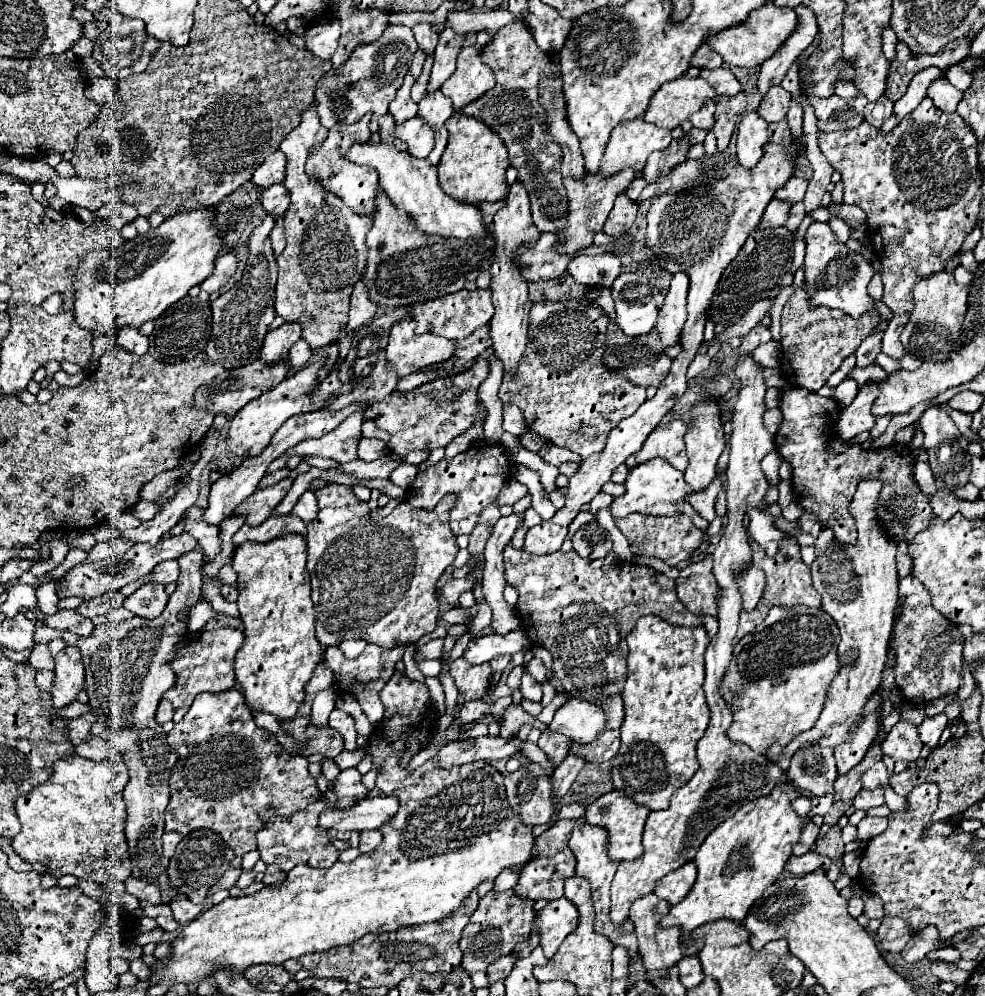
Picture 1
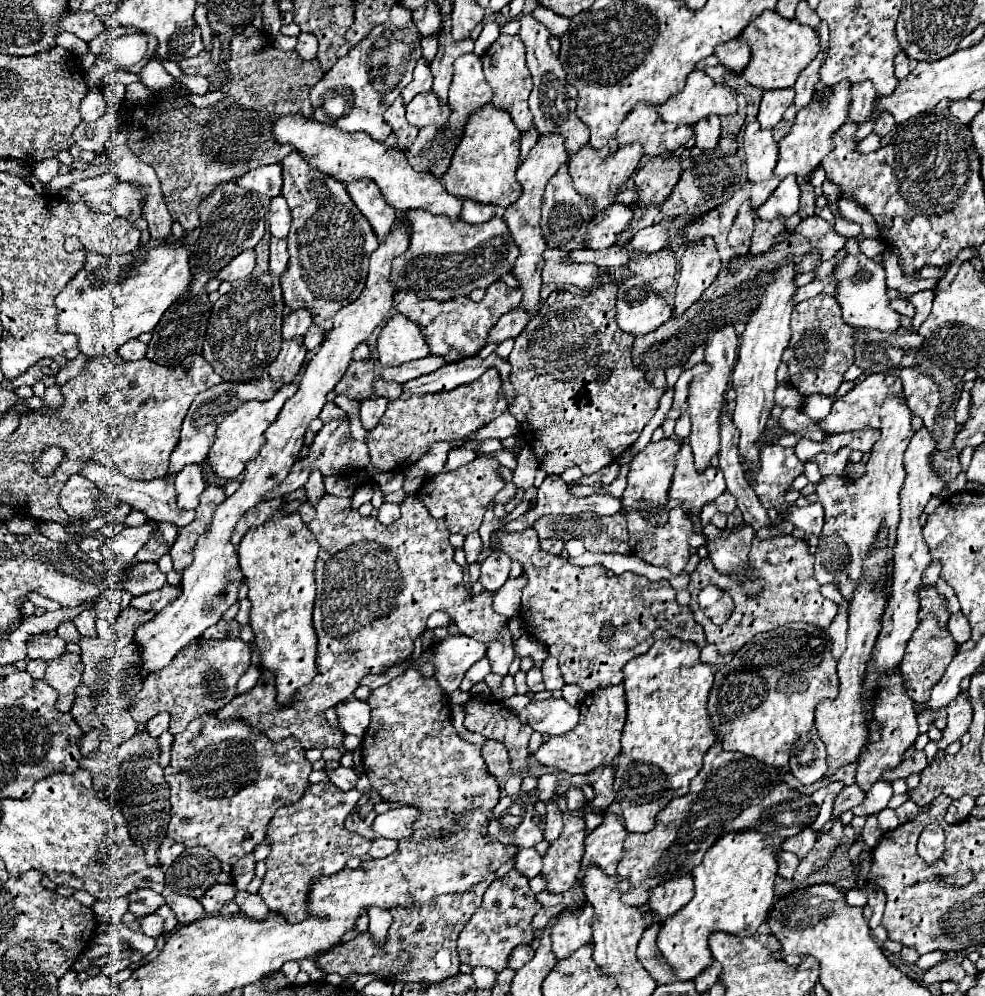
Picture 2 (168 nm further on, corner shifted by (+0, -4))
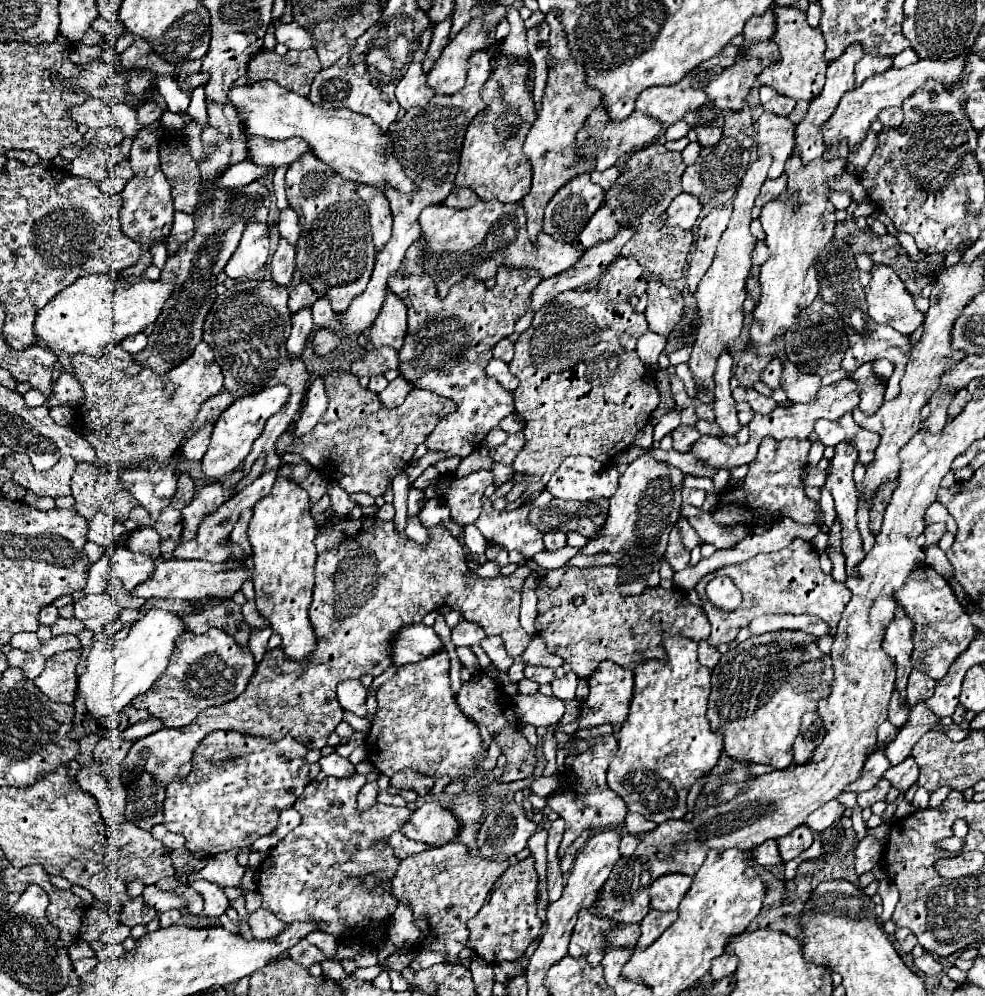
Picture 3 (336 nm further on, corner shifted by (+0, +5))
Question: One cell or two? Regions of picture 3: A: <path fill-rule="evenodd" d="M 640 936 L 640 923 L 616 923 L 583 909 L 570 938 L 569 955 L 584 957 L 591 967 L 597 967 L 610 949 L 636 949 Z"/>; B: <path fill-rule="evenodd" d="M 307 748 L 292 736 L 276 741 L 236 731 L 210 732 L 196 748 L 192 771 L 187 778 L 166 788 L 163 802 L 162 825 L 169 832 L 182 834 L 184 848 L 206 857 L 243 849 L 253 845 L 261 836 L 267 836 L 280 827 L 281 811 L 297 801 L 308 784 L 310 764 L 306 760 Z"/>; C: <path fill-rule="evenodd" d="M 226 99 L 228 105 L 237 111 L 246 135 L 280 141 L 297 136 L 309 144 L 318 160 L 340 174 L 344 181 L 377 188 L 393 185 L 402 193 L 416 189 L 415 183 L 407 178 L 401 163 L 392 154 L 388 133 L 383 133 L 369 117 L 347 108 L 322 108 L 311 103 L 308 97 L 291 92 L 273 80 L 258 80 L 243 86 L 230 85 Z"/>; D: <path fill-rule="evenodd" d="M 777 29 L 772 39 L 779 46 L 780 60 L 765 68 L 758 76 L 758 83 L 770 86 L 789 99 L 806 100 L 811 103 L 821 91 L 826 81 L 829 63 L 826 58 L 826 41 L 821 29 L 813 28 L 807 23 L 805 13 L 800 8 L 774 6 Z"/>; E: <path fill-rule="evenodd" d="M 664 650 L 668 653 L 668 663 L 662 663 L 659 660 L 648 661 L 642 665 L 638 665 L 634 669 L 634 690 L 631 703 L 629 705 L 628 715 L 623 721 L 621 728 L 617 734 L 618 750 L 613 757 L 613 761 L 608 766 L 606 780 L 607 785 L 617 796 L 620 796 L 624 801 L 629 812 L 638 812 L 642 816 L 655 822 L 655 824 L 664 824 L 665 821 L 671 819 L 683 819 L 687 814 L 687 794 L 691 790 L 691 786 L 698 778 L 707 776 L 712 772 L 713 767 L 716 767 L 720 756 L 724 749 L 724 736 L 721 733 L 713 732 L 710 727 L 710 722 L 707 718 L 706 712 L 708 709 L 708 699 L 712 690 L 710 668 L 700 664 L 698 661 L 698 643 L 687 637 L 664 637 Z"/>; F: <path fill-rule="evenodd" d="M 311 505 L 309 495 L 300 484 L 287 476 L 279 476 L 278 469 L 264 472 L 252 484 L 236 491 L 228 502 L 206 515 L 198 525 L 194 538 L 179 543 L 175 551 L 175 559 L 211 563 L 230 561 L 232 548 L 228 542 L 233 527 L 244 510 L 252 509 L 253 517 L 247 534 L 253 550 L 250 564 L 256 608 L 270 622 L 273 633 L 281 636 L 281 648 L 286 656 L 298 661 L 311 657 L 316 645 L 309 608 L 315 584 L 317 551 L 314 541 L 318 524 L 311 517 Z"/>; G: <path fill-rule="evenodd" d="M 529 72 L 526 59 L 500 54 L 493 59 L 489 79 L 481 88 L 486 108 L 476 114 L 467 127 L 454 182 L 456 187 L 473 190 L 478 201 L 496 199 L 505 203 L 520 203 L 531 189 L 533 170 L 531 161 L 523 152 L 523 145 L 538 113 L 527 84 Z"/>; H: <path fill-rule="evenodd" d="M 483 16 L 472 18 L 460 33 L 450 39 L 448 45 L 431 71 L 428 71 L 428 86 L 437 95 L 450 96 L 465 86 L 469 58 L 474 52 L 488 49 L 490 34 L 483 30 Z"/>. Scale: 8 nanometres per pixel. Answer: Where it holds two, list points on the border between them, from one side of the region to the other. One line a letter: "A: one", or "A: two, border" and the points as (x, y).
A: one
B: one
C: one
D: one
E: one
F: two, border (278, 475), (268, 494), (261, 497), (252, 508)
G: one
H: one

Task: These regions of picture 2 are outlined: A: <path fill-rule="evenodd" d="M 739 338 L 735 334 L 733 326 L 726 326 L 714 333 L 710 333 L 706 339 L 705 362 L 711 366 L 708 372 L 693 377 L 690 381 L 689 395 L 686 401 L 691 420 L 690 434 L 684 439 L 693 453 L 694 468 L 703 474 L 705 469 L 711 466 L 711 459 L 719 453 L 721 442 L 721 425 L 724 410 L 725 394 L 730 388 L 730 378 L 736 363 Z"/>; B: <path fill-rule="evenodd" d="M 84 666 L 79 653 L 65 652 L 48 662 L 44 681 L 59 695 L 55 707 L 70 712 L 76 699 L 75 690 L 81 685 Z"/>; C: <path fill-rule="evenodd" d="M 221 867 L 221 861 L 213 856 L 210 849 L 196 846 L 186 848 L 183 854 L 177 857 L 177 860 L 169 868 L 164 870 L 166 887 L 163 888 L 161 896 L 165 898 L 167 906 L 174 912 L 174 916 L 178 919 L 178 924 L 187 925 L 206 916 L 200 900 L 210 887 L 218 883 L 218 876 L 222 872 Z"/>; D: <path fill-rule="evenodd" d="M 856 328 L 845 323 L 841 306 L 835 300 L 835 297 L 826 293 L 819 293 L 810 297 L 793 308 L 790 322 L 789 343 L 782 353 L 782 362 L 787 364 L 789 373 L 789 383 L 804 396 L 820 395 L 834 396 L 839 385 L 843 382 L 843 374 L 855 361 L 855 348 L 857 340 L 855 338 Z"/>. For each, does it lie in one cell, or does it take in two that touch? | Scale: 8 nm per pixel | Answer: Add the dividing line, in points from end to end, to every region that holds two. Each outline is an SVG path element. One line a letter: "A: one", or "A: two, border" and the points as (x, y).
A: one
B: one
C: two, border (166, 886), (168, 885), (180, 894), (193, 896), (199, 900)
D: one

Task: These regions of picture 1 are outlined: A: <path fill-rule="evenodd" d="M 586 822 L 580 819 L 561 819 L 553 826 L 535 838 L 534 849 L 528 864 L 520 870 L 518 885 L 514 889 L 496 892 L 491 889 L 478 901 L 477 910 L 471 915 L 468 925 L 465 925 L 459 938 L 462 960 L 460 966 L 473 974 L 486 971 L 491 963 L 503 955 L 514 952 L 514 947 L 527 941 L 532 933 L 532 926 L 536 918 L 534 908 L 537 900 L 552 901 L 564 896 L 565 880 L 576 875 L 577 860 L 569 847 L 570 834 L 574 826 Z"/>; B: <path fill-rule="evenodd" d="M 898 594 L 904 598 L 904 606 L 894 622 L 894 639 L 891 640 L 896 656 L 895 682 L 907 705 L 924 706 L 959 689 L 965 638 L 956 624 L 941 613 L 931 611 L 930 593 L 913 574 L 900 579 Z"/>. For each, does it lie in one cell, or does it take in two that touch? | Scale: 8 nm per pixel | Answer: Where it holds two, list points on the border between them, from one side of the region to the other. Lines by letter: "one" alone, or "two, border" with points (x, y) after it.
A: two, border (513, 891), (521, 897), (527, 897), (535, 901)
B: one

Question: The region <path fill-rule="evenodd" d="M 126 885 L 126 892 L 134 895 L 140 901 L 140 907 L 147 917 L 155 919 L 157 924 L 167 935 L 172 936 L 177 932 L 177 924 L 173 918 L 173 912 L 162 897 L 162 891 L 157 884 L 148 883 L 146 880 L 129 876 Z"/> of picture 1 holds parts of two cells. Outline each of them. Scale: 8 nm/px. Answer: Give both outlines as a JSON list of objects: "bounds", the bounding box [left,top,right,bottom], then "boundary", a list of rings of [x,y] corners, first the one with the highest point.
[{"bounds":[124,876,167,905],"boundary":[[[129,876],[124,883],[126,892],[134,895],[140,902],[149,902],[151,905],[167,904],[157,884],[148,883],[146,880],[143,881],[132,876]]]},{"bounds":[140,902,177,936],"boundary":[[[140,902],[140,907],[144,910],[147,917],[155,919],[157,924],[167,935],[172,936],[177,932],[177,924],[173,918],[173,912],[167,904],[165,905],[151,905],[149,902]]]}]

